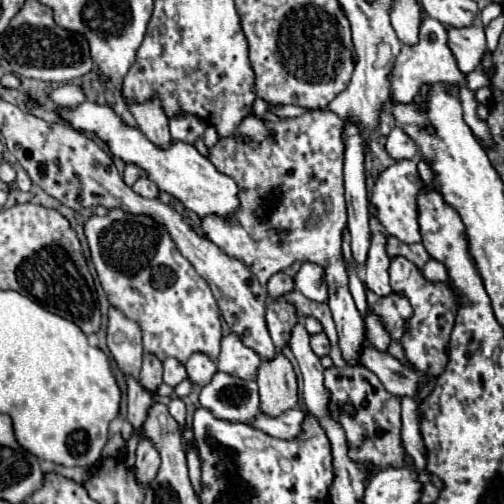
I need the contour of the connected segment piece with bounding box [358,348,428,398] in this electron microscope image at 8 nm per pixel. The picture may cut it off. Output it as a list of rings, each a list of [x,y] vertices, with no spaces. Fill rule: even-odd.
[[[362,348],[358,354],[358,362],[372,370],[380,378],[384,388],[398,398],[414,396],[418,388],[428,380],[426,374],[410,370],[396,358],[390,358],[388,352],[378,352],[374,348]]]

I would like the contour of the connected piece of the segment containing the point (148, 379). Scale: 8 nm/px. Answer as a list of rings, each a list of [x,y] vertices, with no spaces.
[[[144,354],[144,364],[142,364],[142,370],[140,370],[140,382],[152,394],[156,392],[156,388],[162,382],[162,368],[164,368],[162,360],[156,358],[156,354]]]

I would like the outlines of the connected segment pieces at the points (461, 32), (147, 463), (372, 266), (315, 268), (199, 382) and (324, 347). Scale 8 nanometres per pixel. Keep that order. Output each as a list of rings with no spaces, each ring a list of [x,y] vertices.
[[[478,22],[476,28],[452,28],[446,26],[448,46],[456,58],[458,68],[466,74],[478,66],[482,54],[486,52],[486,36],[484,26]]]
[[[142,438],[136,450],[136,474],[138,474],[138,482],[142,482],[144,486],[150,484],[150,480],[154,480],[156,472],[160,466],[160,454],[154,446],[154,442],[150,438]]]
[[[374,232],[370,240],[370,250],[366,258],[366,280],[364,284],[370,286],[376,294],[390,294],[390,280],[388,280],[388,268],[390,258],[386,258],[386,236],[382,232]]]
[[[304,262],[300,272],[294,274],[294,286],[300,290],[306,298],[316,300],[316,302],[328,302],[328,282],[326,282],[326,272],[320,264]]]
[[[194,352],[186,362],[186,370],[188,370],[188,378],[192,380],[194,386],[204,386],[214,376],[216,364],[210,356],[206,356],[202,352]]]
[[[324,332],[312,334],[310,336],[310,346],[312,346],[314,354],[318,354],[318,356],[324,356],[324,354],[330,352],[330,342],[328,342],[328,336]]]

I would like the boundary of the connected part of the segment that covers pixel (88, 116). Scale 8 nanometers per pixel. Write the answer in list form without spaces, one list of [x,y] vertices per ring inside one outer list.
[[[82,102],[74,108],[62,108],[60,118],[68,120],[76,130],[94,132],[98,138],[106,140],[112,156],[122,158],[128,164],[136,164],[148,172],[148,178],[156,182],[160,192],[168,192],[178,198],[188,210],[198,216],[216,214],[222,220],[228,220],[240,210],[240,188],[228,174],[216,170],[216,166],[204,158],[194,146],[186,146],[184,142],[172,142],[168,150],[158,150],[138,128],[130,128],[122,124],[116,112],[110,106],[100,106],[94,102]]]

